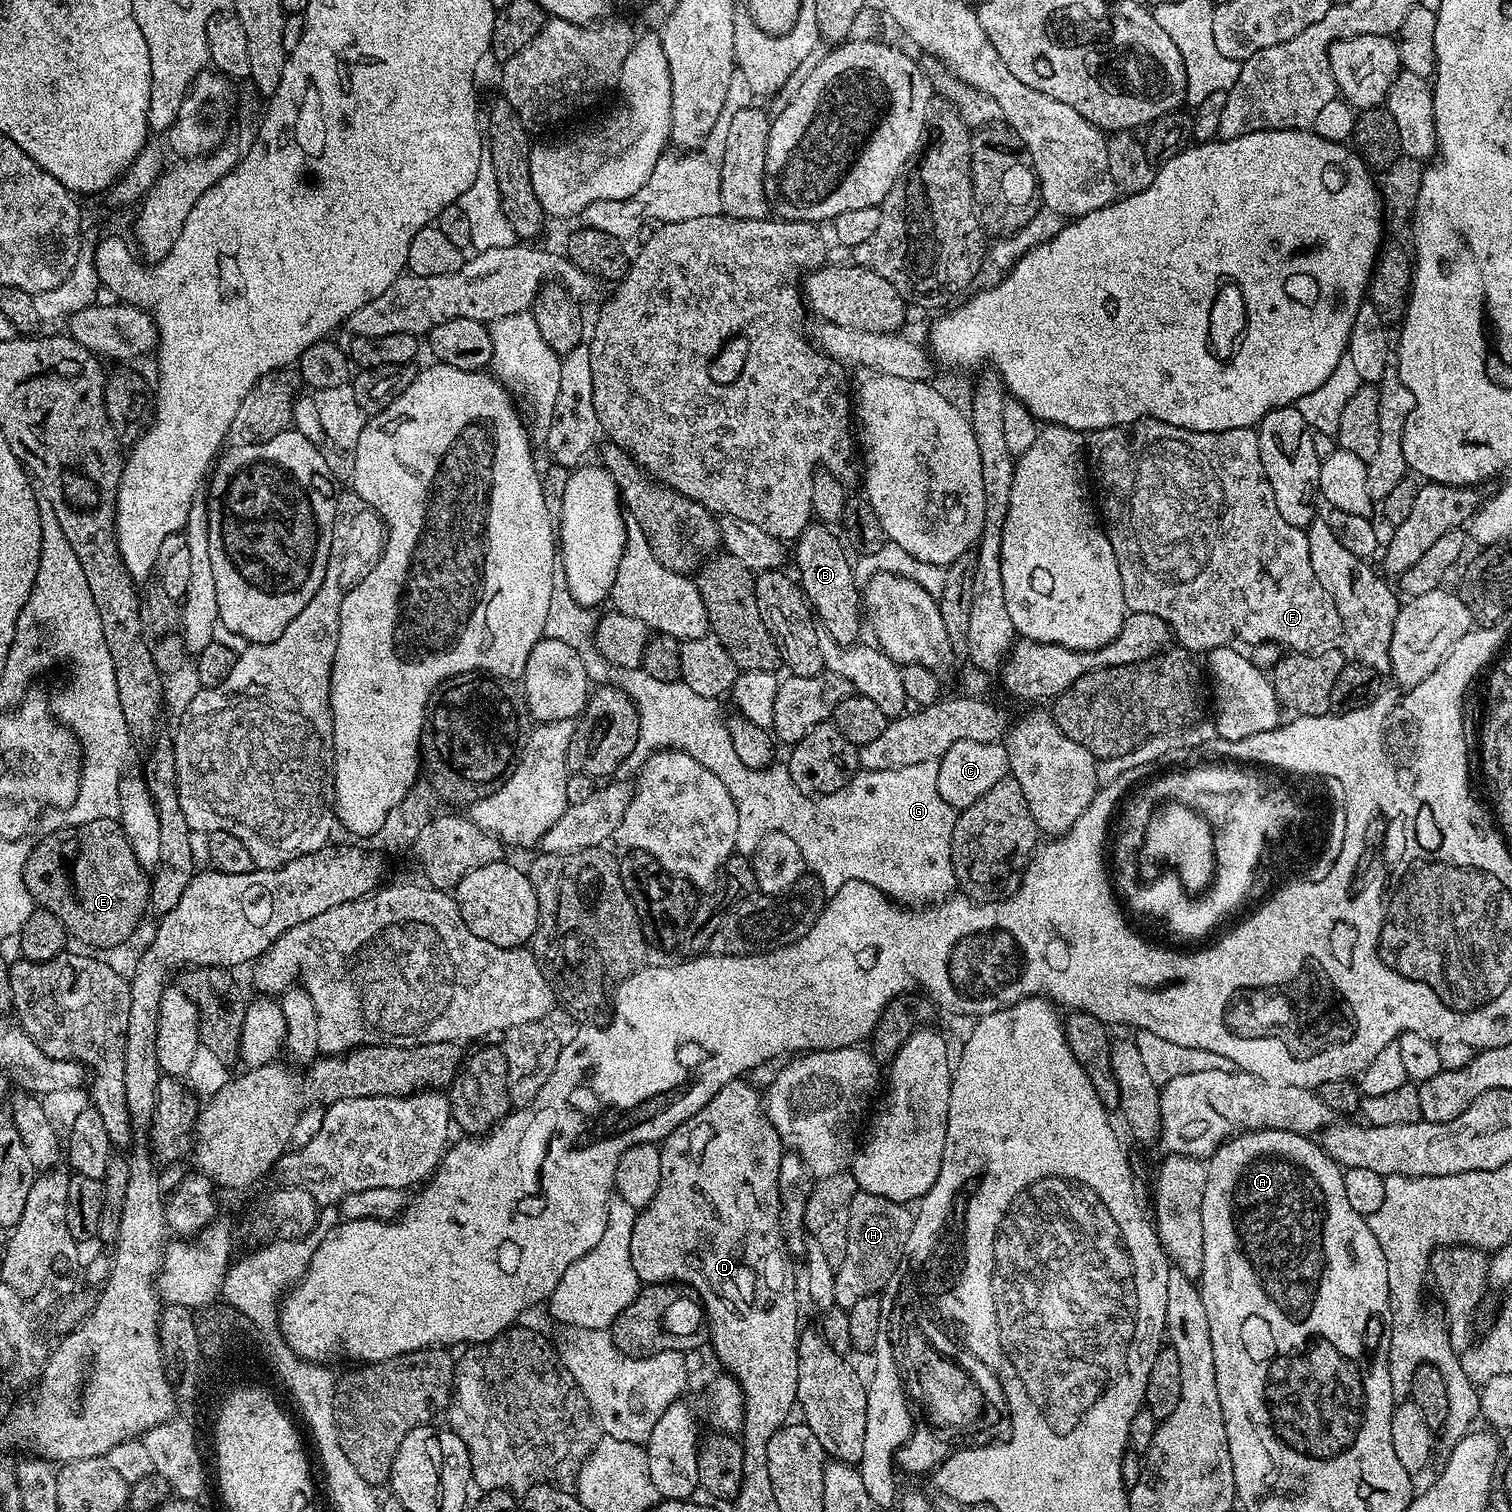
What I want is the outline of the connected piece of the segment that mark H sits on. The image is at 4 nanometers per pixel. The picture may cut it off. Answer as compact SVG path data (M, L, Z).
M858 1190L854 1194L854 1198L850 1202L850 1226L848 1227L848 1233L846 1234L846 1258L842 1258L842 1266L838 1266L834 1269L834 1275L832 1277L834 1280L834 1298L836 1299L836 1304L839 1305L841 1309L847 1310L847 1308L854 1306L854 1302L858 1302L861 1298L883 1293L884 1287L890 1282L890 1278L896 1273L897 1268L900 1266L900 1261L904 1258L904 1247L910 1238L910 1230L912 1229L912 1222L914 1219L913 1213L908 1213L908 1210L909 1209L903 1204L899 1204L893 1200L887 1200L881 1196L875 1196L869 1192L861 1192Z

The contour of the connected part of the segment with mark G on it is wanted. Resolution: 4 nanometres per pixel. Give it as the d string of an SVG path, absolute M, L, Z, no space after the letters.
M643 667L638 668L622 668L615 673L615 683L624 689L632 705L636 708L636 712L640 716L640 725L638 726L638 738L636 745L632 751L632 756L637 761L643 762L657 750L672 749L677 752L685 752L690 754L690 758L694 758L698 762L702 762L702 766L706 766L706 770L710 770L714 774L718 774L718 778L722 778L722 786L726 786L726 790L730 790L730 798L734 798L734 806L738 810L738 834L736 835L736 852L740 854L751 854L756 851L760 844L761 838L767 836L769 832L781 832L794 840L798 846L798 850L802 854L805 865L820 879L820 884L824 888L828 888L829 893L839 890L844 884L848 884L851 880L858 882L866 882L870 886L874 886L878 891L884 893L889 898L897 898L896 896L936 896L932 898L944 898L953 891L952 888L956 884L957 877L954 875L951 862L951 834L954 831L954 824L957 813L945 802L942 794L938 792L938 770L939 763L936 760L927 760L926 762L918 762L918 766L902 766L898 770L874 770L866 772L857 771L852 779L848 781L845 788L839 788L837 792L831 792L829 796L805 796L803 792L798 790L798 786L794 786L794 782L790 778L787 767L771 766L762 769L751 769L738 758L731 742L731 734L725 721L721 718L720 712L716 709L717 701L711 696L703 696L702 694L694 694L691 684L683 682L662 682L658 678L654 678L650 673L645 672Z

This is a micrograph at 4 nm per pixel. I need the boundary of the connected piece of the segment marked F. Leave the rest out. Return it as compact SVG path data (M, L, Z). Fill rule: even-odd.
M1145 418L1135 420L1132 424L1116 424L1113 428L1100 428L1096 432L1089 432L1086 436L1086 464L1090 469L1090 480L1094 485L1095 495L1098 497L1098 515L1104 525L1104 533L1110 538L1110 546L1114 546L1114 558L1118 558L1118 574L1122 574L1122 594L1124 595L1124 606L1128 612L1141 612L1142 614L1152 614L1154 618L1160 618L1162 622L1168 624L1169 633L1177 640L1179 647L1189 654L1207 654L1213 648L1224 645L1235 645L1241 640L1246 646L1253 646L1260 643L1274 643L1280 645L1281 649L1291 650L1296 654L1308 654L1312 648L1320 648L1323 644L1328 644L1332 639L1341 635L1341 624L1338 610L1335 609L1334 602L1328 596L1318 580L1314 576L1314 569L1310 560L1310 548L1308 546L1309 533L1302 528L1290 526L1282 514L1278 514L1278 506L1274 503L1274 490L1270 490L1270 482L1266 478L1266 470L1262 470L1262 454L1258 454L1258 438L1256 437L1255 427L1235 428L1234 430L1222 430L1221 432L1195 432L1186 430L1178 426L1170 426L1161 420Z

